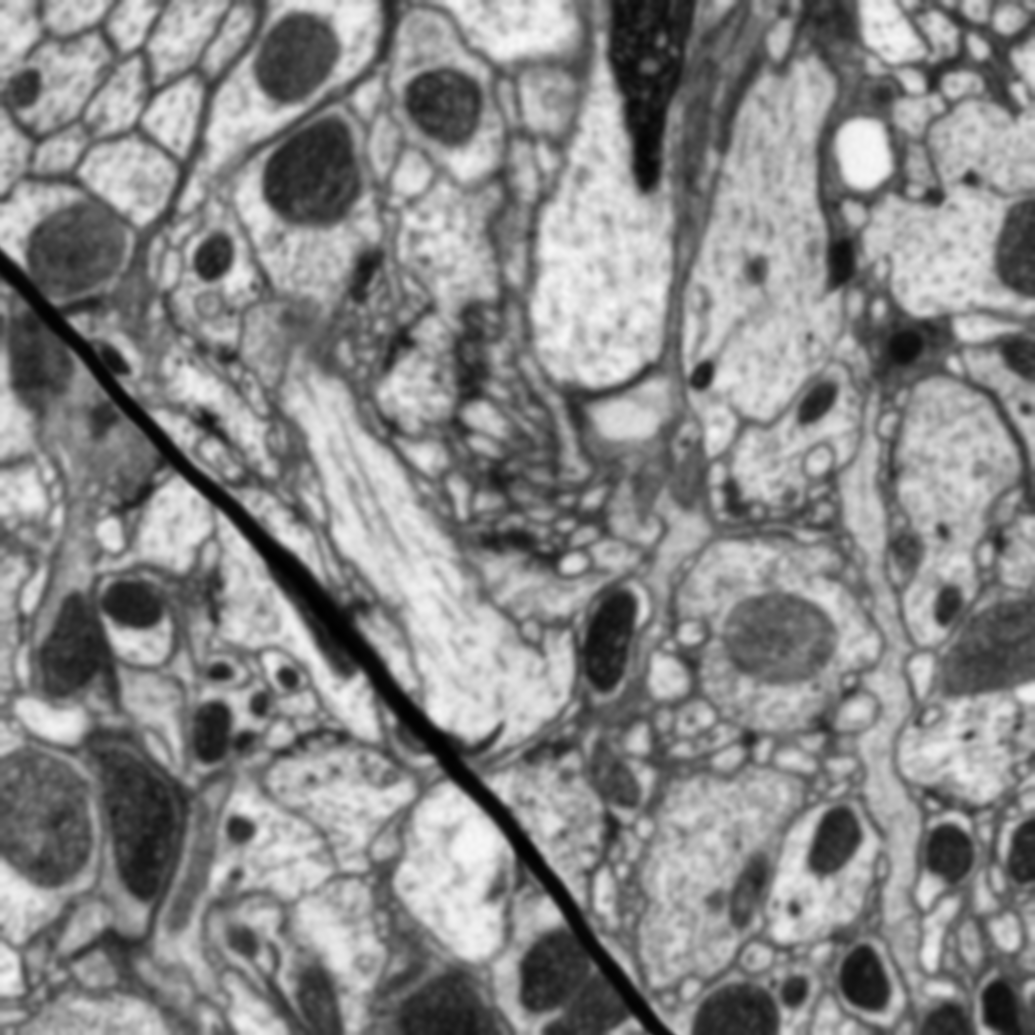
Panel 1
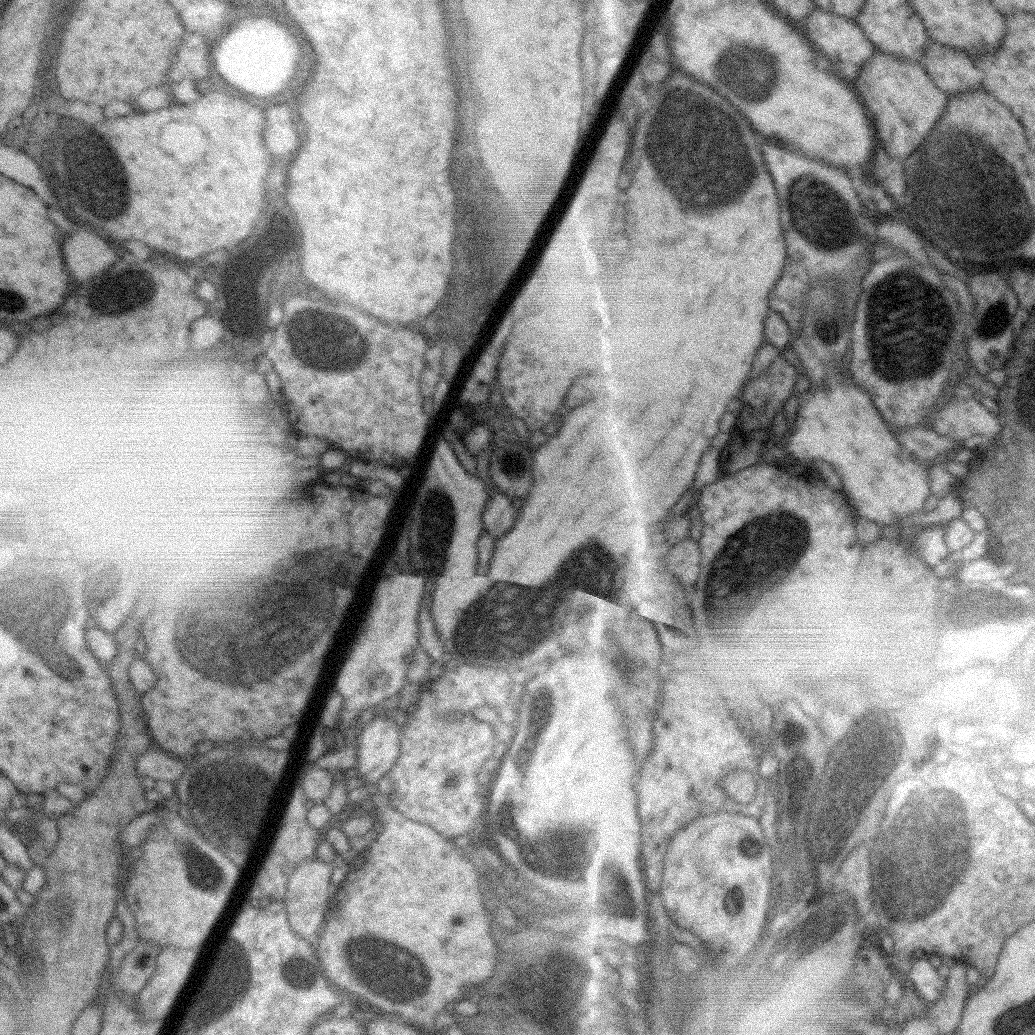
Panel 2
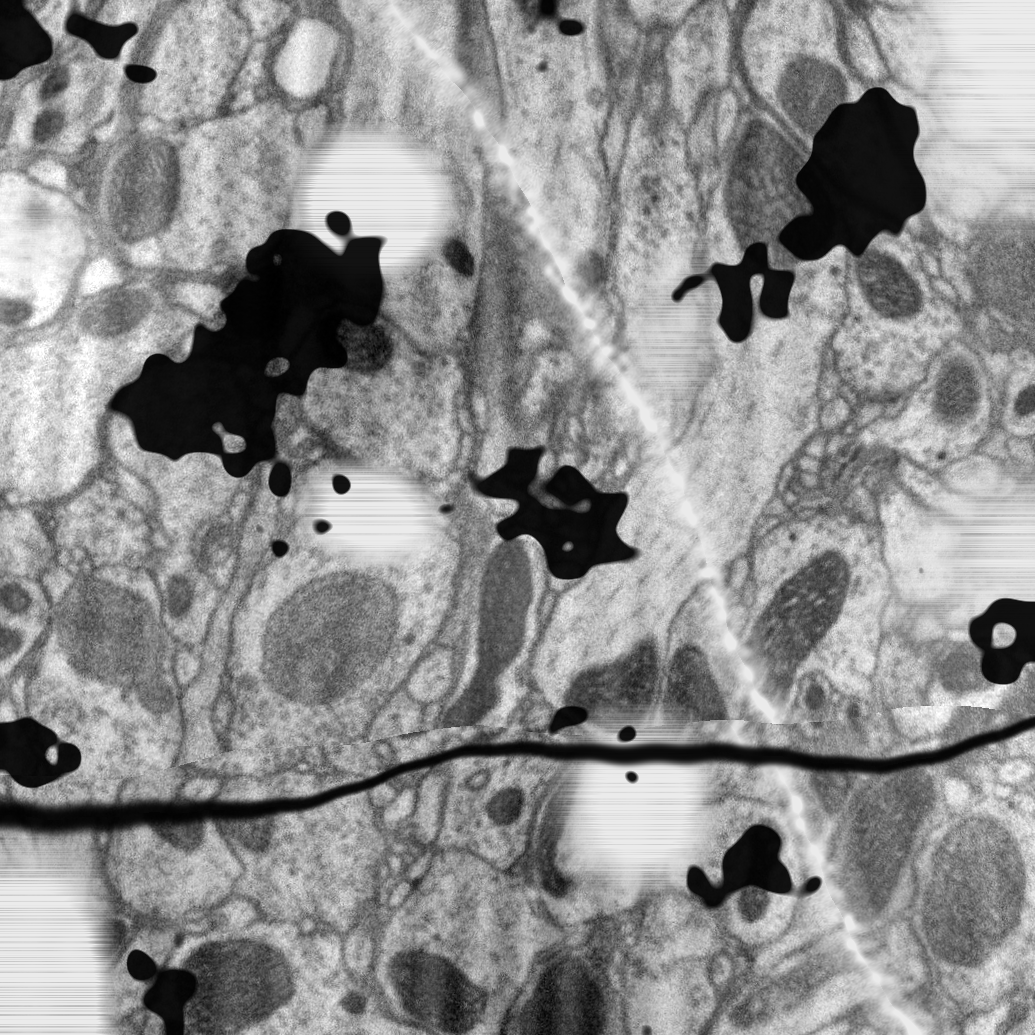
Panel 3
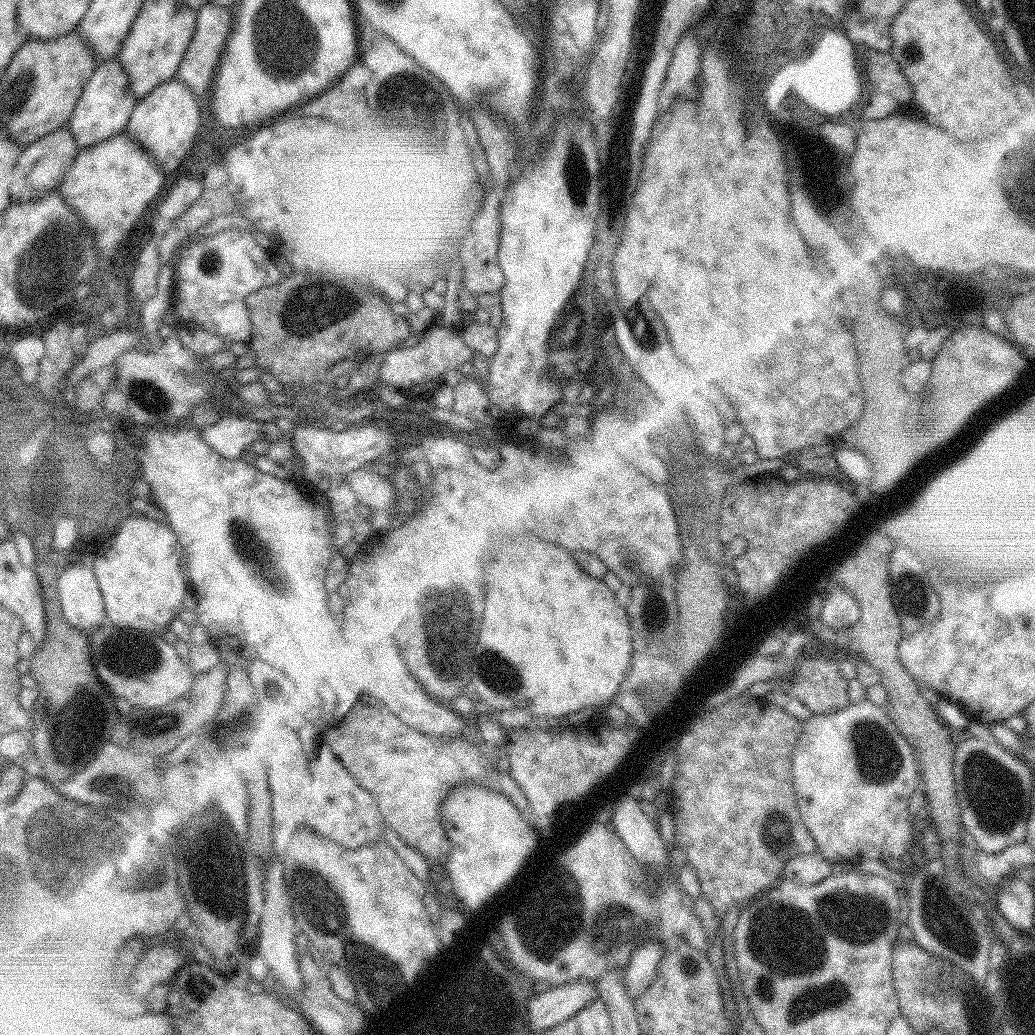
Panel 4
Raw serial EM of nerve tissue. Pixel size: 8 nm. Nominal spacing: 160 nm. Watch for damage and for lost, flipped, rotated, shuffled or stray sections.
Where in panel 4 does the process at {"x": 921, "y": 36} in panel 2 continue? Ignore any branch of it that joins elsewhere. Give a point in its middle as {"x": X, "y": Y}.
{"x": 107, "y": 105}

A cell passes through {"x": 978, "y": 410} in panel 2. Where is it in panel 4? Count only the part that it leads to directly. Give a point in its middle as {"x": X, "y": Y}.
{"x": 258, "y": 548}

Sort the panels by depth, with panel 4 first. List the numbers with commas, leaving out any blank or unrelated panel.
4, 1, 3, 2

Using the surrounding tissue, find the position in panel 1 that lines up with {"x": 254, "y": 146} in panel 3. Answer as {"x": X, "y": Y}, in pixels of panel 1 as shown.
{"x": 894, "y": 229}

